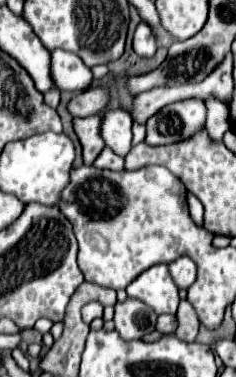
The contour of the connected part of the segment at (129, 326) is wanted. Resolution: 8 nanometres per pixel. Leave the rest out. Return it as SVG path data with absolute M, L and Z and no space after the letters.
M138 299L116 301L114 305L114 325L122 339L140 339L146 333L154 331L156 313Z

